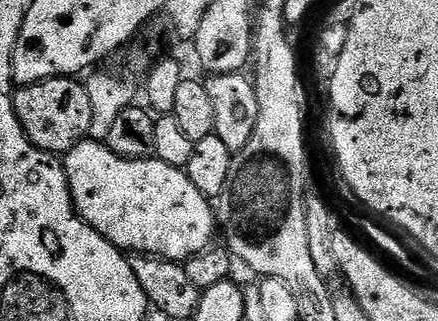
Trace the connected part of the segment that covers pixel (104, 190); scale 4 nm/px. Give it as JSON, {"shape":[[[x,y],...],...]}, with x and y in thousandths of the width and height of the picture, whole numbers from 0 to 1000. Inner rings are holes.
{"shape":[[[205,430],[151,477],[162,626],[180,682],[283,788],[425,816],[484,769],[495,660],[484,626],[432,567],[425,533],[338,492],[290,498],[242,445]]]}

